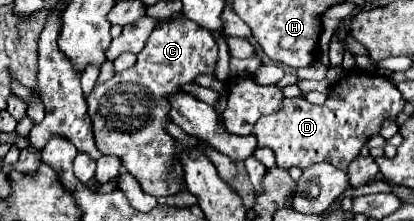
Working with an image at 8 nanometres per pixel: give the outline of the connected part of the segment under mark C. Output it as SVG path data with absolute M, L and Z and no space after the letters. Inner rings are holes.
M178 16L170 22L162 22L150 34L144 50L138 54L134 68L118 72L112 80L96 84L88 96L88 116L92 118L94 142L102 154L118 156L122 166L140 182L146 194L156 198L180 192L184 186L184 170L178 160L176 142L166 134L164 124L170 110L168 96L180 92L184 84L194 82L198 74L214 76L214 64L218 58L218 46L214 36L196 22ZM172 176L172 182L166 178Z

